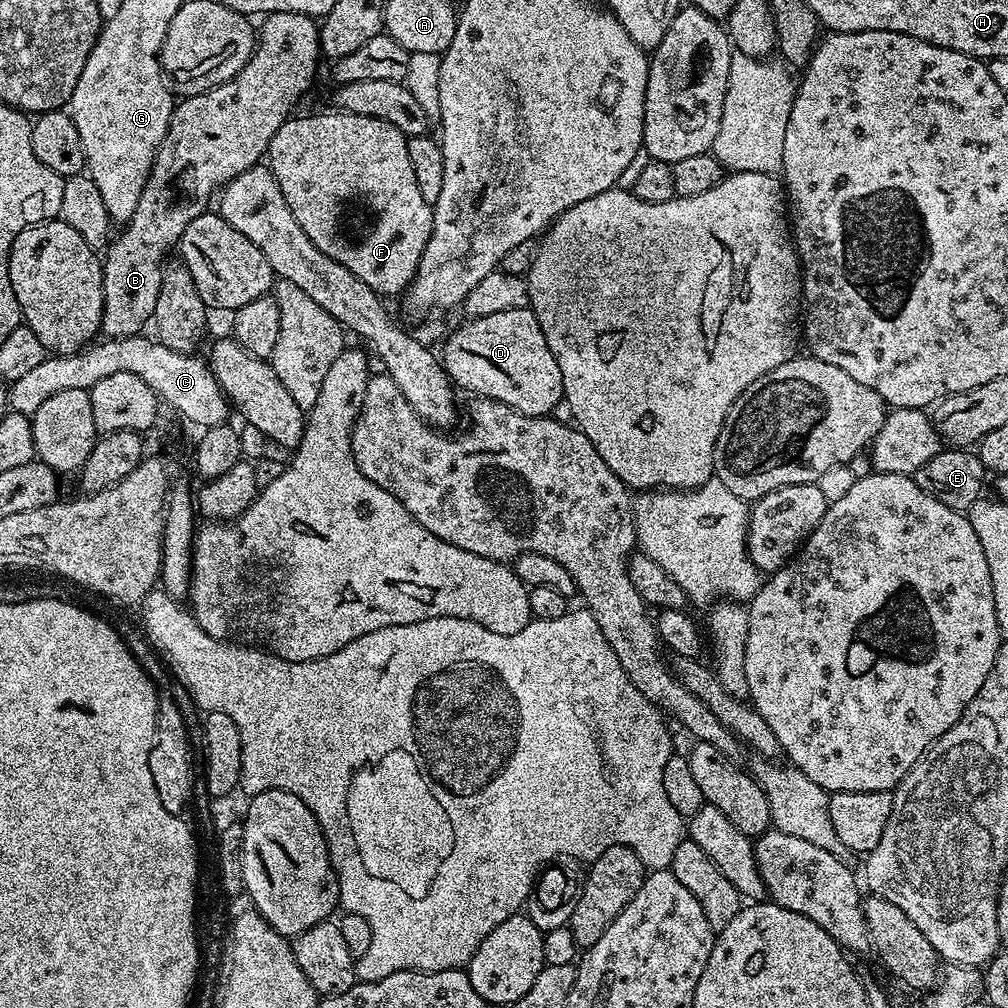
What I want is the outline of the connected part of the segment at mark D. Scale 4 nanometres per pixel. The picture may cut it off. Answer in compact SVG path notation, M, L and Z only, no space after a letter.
M531 308L501 310L498 314L486 314L465 321L461 328L453 327L449 331L442 344L444 373L457 389L465 388L476 398L497 400L527 416L546 416L555 413L556 407L561 407L564 398L562 370L558 370L558 362L554 354L550 354L546 334L542 334L542 326L538 326L538 318Z

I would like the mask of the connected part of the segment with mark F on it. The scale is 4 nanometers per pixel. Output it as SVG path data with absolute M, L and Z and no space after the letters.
M331 111L317 116L296 114L288 119L270 142L267 163L282 190L282 198L286 198L286 206L290 206L298 226L306 230L310 242L314 242L322 254L346 266L350 274L362 278L362 282L381 297L399 297L416 277L422 252L430 242L433 205L428 204L418 190L418 181L410 166L408 137L390 126L390 122Z

